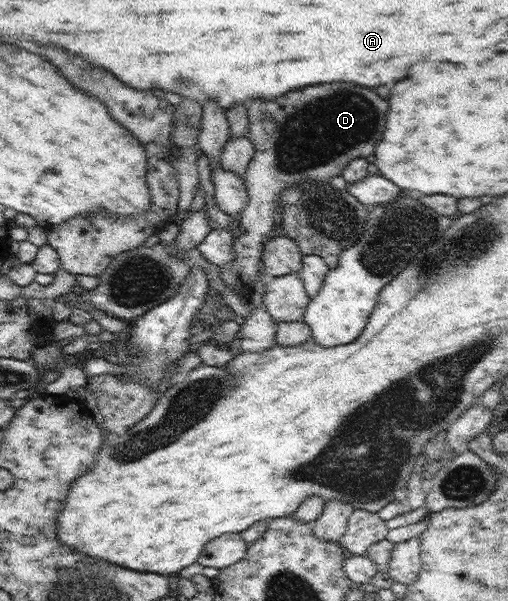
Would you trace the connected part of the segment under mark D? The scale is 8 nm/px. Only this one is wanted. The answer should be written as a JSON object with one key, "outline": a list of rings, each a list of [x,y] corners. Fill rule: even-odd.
{"outline":[[[322,83],[298,89],[294,93],[286,93],[278,99],[253,99],[247,108],[249,115],[249,138],[254,144],[255,152],[250,160],[245,175],[248,203],[246,209],[241,212],[240,230],[236,231],[233,244],[236,252],[235,260],[228,265],[220,266],[222,281],[234,288],[233,292],[241,295],[250,295],[253,292],[254,283],[258,281],[258,270],[264,273],[262,267],[263,244],[268,241],[268,233],[276,226],[274,222],[274,210],[280,208],[280,197],[286,187],[304,183],[304,181],[324,181],[332,177],[342,175],[350,161],[356,158],[366,158],[374,153],[376,143],[382,139],[384,127],[386,127],[386,111],[388,101],[378,97],[376,91],[368,87],[360,87],[354,83]]]}

